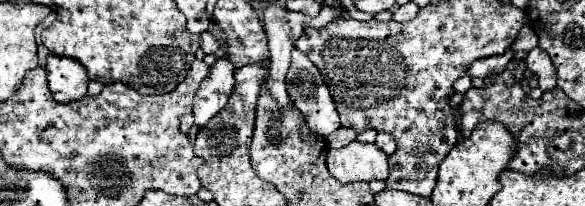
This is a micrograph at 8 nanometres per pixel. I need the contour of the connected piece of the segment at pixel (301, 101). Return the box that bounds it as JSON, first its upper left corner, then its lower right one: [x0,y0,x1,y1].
[287,49,341,137]

